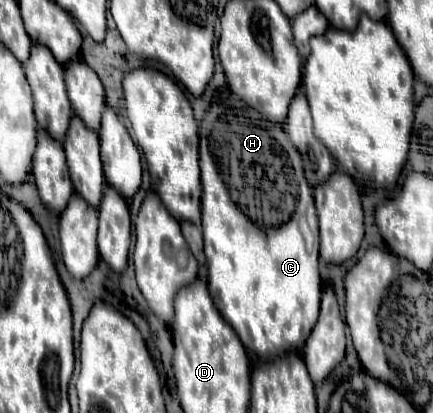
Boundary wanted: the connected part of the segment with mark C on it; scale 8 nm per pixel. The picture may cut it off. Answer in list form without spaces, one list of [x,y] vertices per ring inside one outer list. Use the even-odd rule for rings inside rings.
[[[205,116],[199,127],[199,156],[202,180],[202,230],[204,230],[204,254],[208,264],[208,290],[210,296],[220,310],[220,314],[232,324],[236,334],[248,352],[256,356],[282,354],[288,350],[300,352],[304,340],[312,332],[318,314],[320,314],[320,298],[322,298],[322,280],[319,270],[319,227],[316,211],[316,224],[308,224],[306,218],[290,220],[278,230],[270,230],[272,234],[260,230],[228,196],[226,184],[220,180],[220,172],[216,172],[216,162],[208,150],[208,116]],[[316,236],[316,246],[308,250],[308,242]]]

